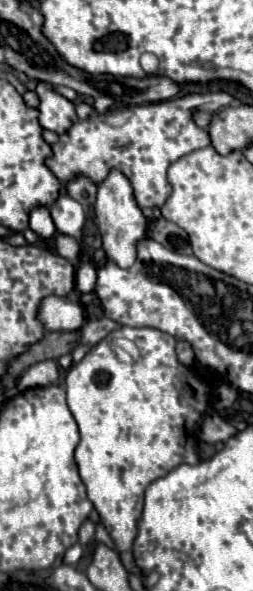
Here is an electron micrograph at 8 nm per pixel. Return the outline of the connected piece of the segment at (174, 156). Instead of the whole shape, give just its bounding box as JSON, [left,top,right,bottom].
[47,92,233,208]

